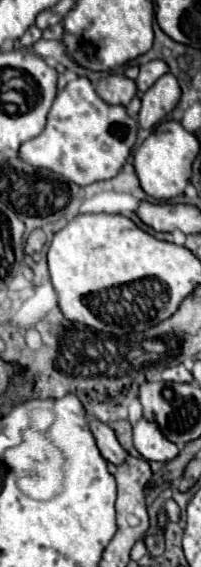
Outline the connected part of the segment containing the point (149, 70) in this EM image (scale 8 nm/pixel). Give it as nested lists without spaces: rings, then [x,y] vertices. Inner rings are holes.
[[[155,59],[155,61],[149,61],[149,63],[141,65],[139,77],[135,79],[137,89],[139,89],[141,93],[145,93],[145,91],[147,91],[161,75],[165,75],[167,71],[169,71],[169,67],[167,67],[167,63],[161,61],[161,59]]]

